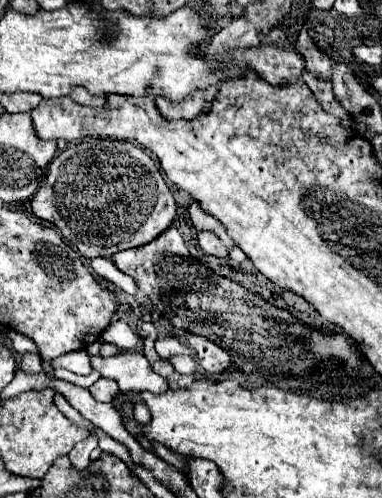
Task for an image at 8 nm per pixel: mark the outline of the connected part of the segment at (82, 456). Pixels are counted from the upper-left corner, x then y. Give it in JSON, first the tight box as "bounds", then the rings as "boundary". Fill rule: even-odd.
{"bounds":[69,435,97,471],"boundary":[[[89,435],[85,441],[77,443],[77,445],[69,451],[69,459],[71,459],[73,467],[79,469],[79,471],[83,471],[83,469],[91,463],[89,453],[91,453],[91,449],[95,449],[95,447],[97,447],[97,435]]]}

